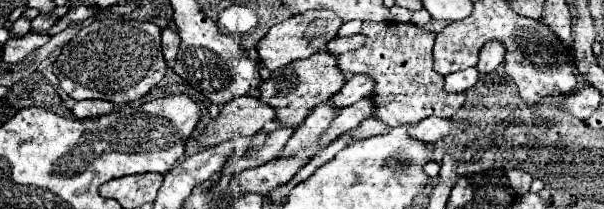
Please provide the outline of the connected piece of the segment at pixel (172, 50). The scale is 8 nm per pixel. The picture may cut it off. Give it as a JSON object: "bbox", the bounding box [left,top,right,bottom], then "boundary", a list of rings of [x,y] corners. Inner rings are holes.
{"bbox":[162,28,180,62],"boundary":[[[174,28],[162,30],[162,52],[164,52],[166,62],[170,62],[170,60],[176,58],[178,44],[180,44],[180,36],[178,36],[178,32]]]}

